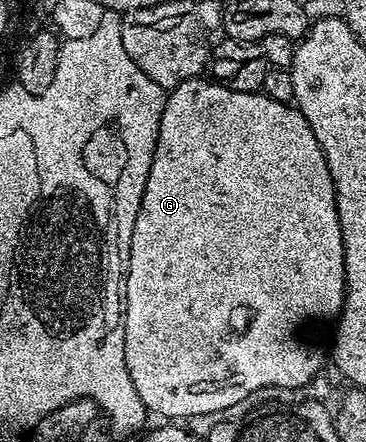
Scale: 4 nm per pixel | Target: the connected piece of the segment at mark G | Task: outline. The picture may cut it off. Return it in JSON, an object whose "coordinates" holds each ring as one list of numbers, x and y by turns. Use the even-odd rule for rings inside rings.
{"coordinates":[[198,77,198,78,195,78,195,79,188,79,188,80,187,80,187,81,183,81,183,82,182,82,182,83,181,83,181,84,180,84,180,85,179,85,179,86,178,86,178,87,174,87,174,88,172,88,172,90,170,90,170,91,169,91,169,92,168,92,168,94,166,94,166,96,165,96,165,108,164,108,164,109,163,109,163,117,162,117,162,118,161,118,161,120,160,120,160,121,159,121,159,137,158,137,158,138,157,138,157,144,156,144,156,145,155,145,155,157,154,157,154,158,153,158,153,160,152,160,152,161,151,161,151,173,150,173,150,174,149,174,149,176,148,176,148,177,147,177,147,185,146,185,146,186,145,186,145,188,144,188,144,189,143,189,143,201,142,201,142,202,141,202,141,204,140,204,140,205,139,205,139,213,138,213,138,214,137,214,137,216,136,216,136,217,135,217,135,229,134,229,134,230,133,230,133,232,132,232,132,233,131,233,131,249,130,249,130,250,129,250,129,271,128,271,128,272,127,272,127,274,126,274,126,275,125,275,125,360,126,360,126,361,127,361,127,373,131,373,131,385,135,385,135,393,139,393,139,397,140,397,140,398,141,398,141,400,142,400,142,401,143,401,143,405,144,405,144,406,145,406,145,410,146,410,146,412,149,412,149,413,152,413,152,414,153,414,153,411,154,411,154,413,155,413,155,414,157,414,157,415,162,415,162,417,163,417,163,418,165,418,165,419,162,419,162,420,165,420,165,421,188,421,188,420,189,420,189,419,190,419,190,418,191,418,191,417,195,417,195,416,196,416,196,415,202,415,202,414,203,414,203,413,215,413,215,412,216,412,216,411,220,411,220,412,222,412,222,413,225,413,225,412,228,412,228,411,227,411,227,409,228,409,228,407,233,407,233,406,235,406,235,405,236,405,236,403,241,403,241,402,243,402,243,401,244,401,244,399,245,399,245,398,247,398,247,397,248,397,248,395,253,395,253,394,255,394,255,393,256,393,256,391,261,391,261,390,263,390,263,389,264,389,264,387,301,387,301,389,305,389,305,388,308,388,308,386,309,386,309,384,310,384,310,383,312,383,312,382,313,382,313,380,314,380,314,379,316,379,316,378,317,378,317,376,318,376,318,375,320,375,320,374,322,374,322,371,323,371,323,368,324,368,324,367,321,367,321,366,323,366,323,365,324,365,324,363,327,363,327,332,328,332,328,331,329,331,329,330,330,330,330,328,332,328,332,327,333,327,333,326,334,326,334,324,336,324,336,322,337,322,337,320,338,320,338,318,339,318,339,316,340,316,340,313,341,313,341,306,343,306,343,305,344,305,344,303,345,303,345,250,344,250,344,249,343,249,343,233,342,233,342,232,341,232,341,226,340,226,340,225,339,225,339,213,338,213,338,212,337,212,337,198,336,198,336,197,335,197,335,185,334,185,334,184,333,184,333,178,332,178,332,177,331,177,331,173,330,173,330,172,329,172,329,170,328,170,328,169,327,169,327,157,323,157,323,149,322,149,322,148,321,148,321,146,320,146,320,145,319,145,319,141,315,141,315,133,311,133,311,125,307,125,307,117,303,117,303,113,302,113,302,112,301,112,301,111,299,111,299,110,297,110,297,108,296,108,296,106,293,106,293,105,290,105,290,104,287,104,287,103,280,103,280,102,279,102,279,101,275,101,275,100,274,100,274,99,272,99,272,98,271,98,271,97,267,97,267,96,266,96,266,95,264,95,264,94,263,94,263,93,258,93,258,92,256,92,256,91,236,91,236,90,235,90,235,89,227,89,227,88,226,88,226,87,224,87,224,85,222,85,222,84,221,84,221,83,214,83,214,82,213,82,213,80,212,80,212,78,209,78,209,77]]}

